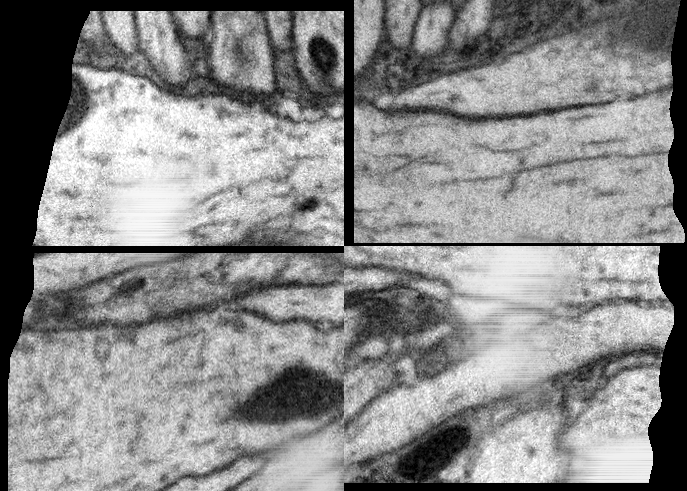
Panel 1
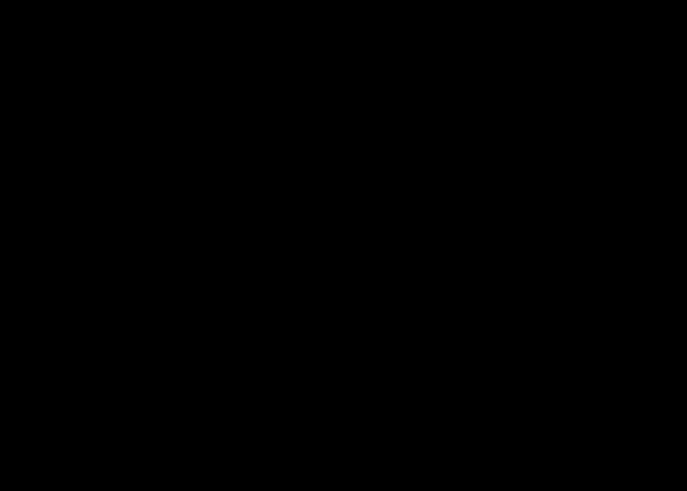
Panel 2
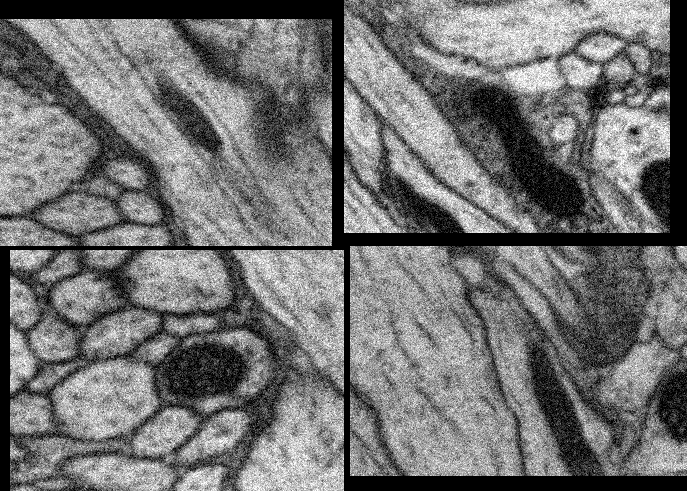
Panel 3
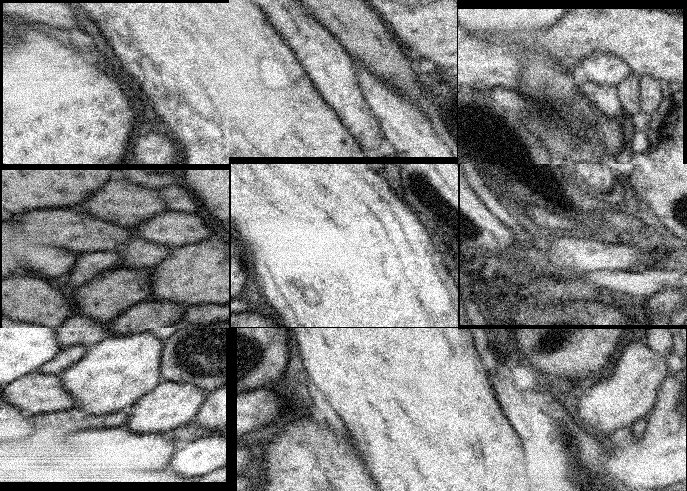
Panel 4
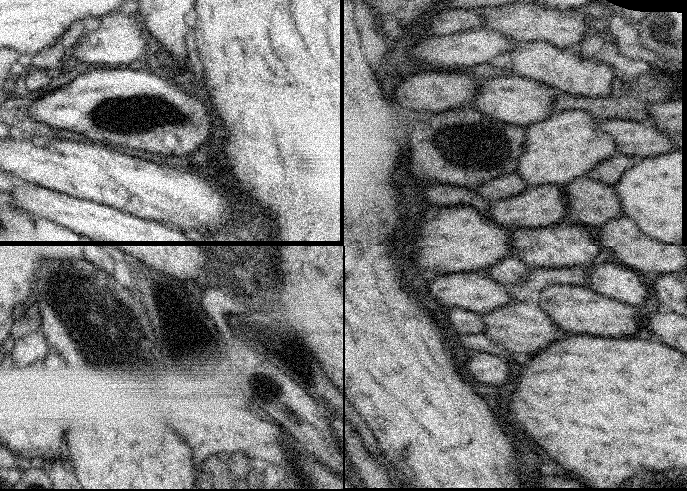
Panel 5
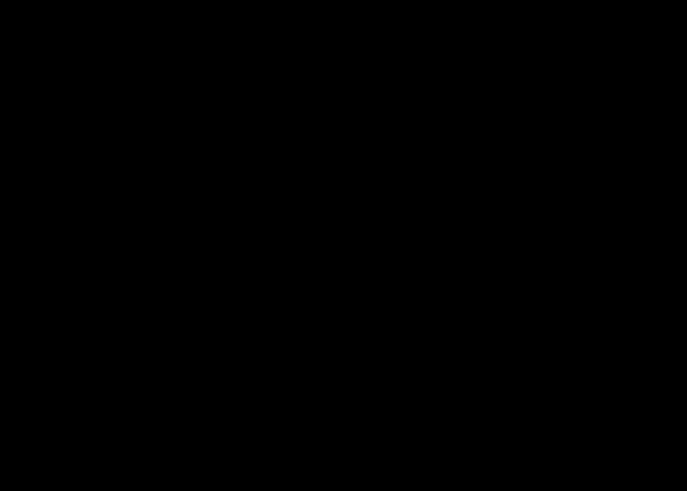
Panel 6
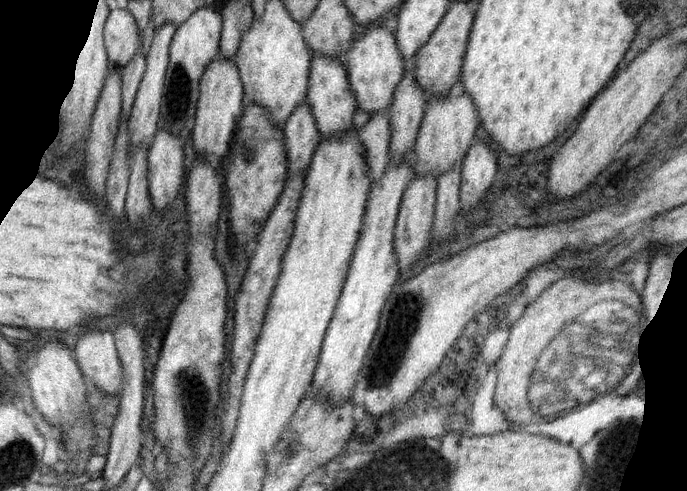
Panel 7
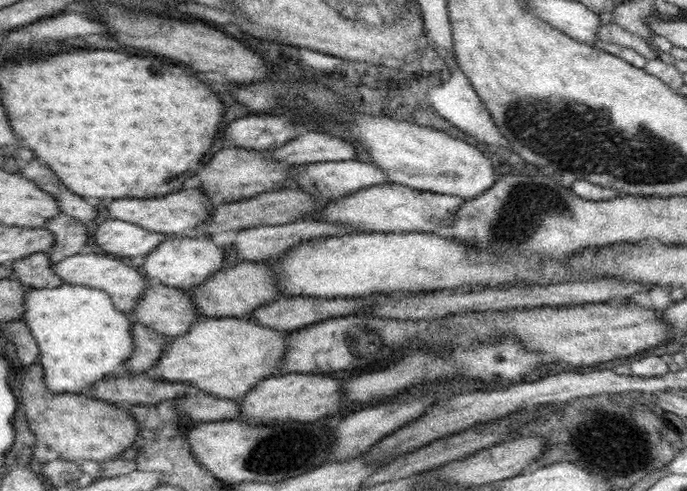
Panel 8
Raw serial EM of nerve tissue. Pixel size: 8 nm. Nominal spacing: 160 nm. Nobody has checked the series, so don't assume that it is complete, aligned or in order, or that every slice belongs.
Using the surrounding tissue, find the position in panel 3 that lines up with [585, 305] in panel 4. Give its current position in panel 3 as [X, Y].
[593, 309]

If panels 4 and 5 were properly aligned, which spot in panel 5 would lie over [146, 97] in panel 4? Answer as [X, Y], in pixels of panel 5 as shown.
[520, 421]

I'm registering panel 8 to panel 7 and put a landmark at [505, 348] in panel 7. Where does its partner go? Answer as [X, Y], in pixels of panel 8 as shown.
[386, 67]

